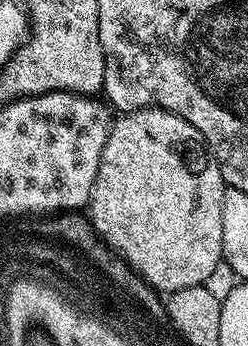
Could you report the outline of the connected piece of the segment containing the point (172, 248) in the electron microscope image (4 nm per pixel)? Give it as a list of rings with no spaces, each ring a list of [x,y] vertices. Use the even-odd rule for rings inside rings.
[[[150,106],[140,108],[138,112],[127,112],[118,115],[112,121],[107,138],[107,146],[103,146],[103,158],[99,158],[99,174],[95,178],[95,186],[91,190],[91,198],[87,205],[87,216],[92,221],[93,229],[101,236],[112,249],[117,252],[158,293],[168,294],[175,290],[187,290],[187,286],[208,285],[209,279],[213,276],[213,271],[217,268],[217,263],[222,263],[223,246],[223,202],[227,185],[225,179],[221,177],[221,171],[213,153],[205,147],[205,140],[187,122],[178,116],[176,112],[169,112],[166,108]]]

